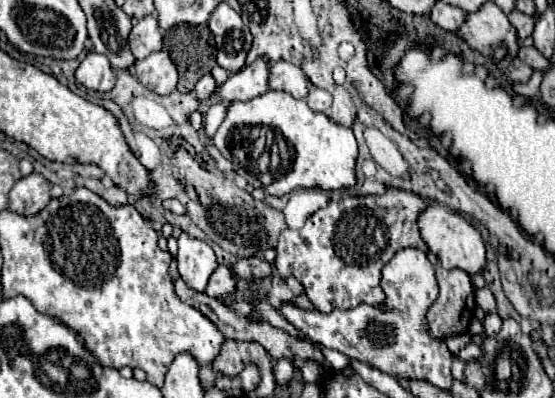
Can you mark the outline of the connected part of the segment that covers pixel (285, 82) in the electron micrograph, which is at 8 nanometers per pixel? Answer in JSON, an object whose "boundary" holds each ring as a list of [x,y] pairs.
{"boundary":[[[280,60],[270,66],[268,86],[270,86],[270,90],[290,92],[290,94],[294,94],[294,98],[306,98],[310,82],[298,66]]]}

